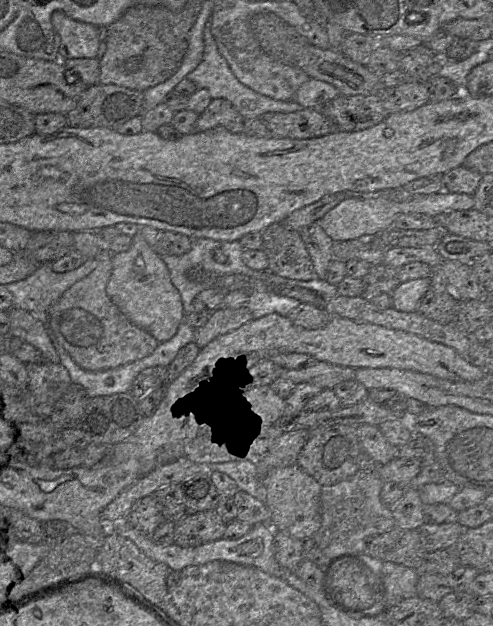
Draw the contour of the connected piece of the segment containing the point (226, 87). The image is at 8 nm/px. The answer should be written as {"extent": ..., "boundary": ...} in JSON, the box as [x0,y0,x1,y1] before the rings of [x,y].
{"extent":[185,21,304,119],"boundary":[[[207,21],[203,31],[204,53],[200,64],[185,78],[193,81],[199,89],[207,89],[212,99],[223,98],[232,103],[235,109],[245,119],[255,119],[268,112],[289,113],[304,109],[295,101],[280,101],[262,95],[242,84],[231,71],[227,61],[218,51],[215,39],[211,33],[211,22]]]}

